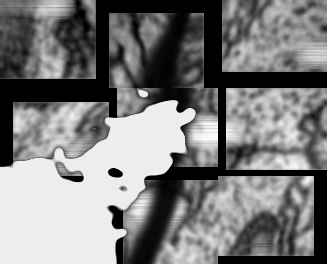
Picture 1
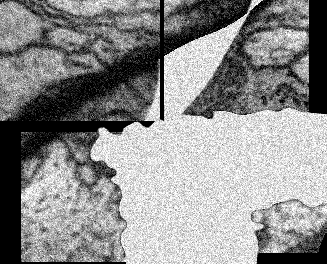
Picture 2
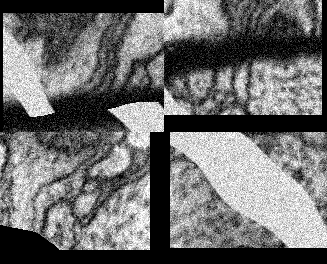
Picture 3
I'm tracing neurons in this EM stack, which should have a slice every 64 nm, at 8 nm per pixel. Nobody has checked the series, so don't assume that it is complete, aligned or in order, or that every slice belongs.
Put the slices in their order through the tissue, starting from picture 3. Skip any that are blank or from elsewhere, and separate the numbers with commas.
3, 1, 2

